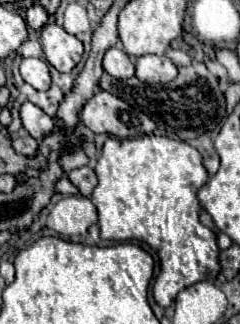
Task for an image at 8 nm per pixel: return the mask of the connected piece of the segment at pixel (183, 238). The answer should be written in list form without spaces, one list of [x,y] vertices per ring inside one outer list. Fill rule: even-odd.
[[[165,136],[107,138],[95,166],[97,186],[91,202],[99,212],[103,240],[139,240],[161,256],[161,272],[155,278],[153,298],[159,306],[171,306],[175,296],[191,284],[215,280],[221,272],[215,232],[199,218],[199,188],[207,182],[207,170],[197,148]]]

